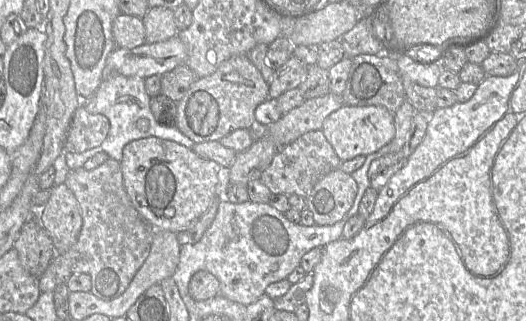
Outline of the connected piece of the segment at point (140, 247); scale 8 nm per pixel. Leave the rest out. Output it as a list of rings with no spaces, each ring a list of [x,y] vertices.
[[[108,159],[93,170],[84,168],[70,170],[65,184],[72,191],[79,204],[83,224],[76,243],[63,256],[72,273],[90,275],[92,281],[91,293],[104,301],[115,299],[127,289],[149,255],[154,230],[134,207],[124,185],[119,161]]]

